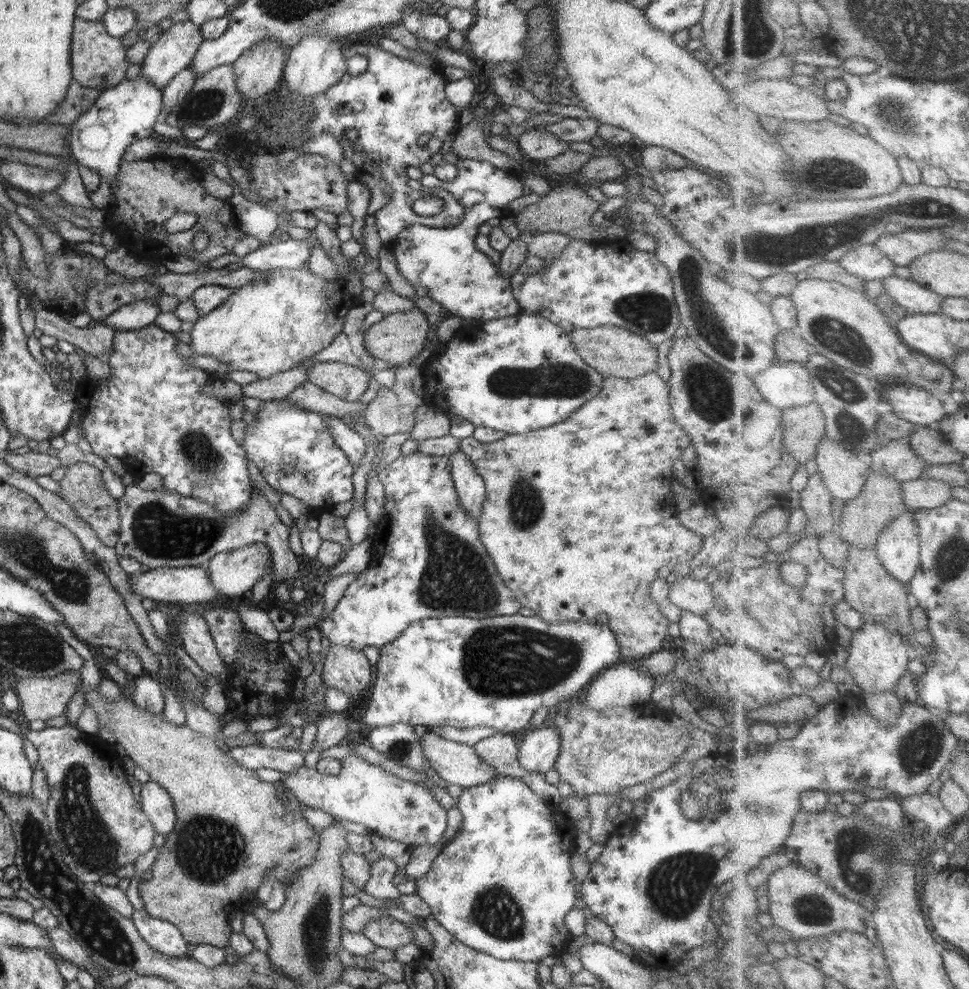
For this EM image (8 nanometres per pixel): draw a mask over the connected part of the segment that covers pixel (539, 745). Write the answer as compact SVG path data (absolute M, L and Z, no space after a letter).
M556 725L530 731L518 746L517 759L528 772L545 774L555 768L560 750L559 732Z

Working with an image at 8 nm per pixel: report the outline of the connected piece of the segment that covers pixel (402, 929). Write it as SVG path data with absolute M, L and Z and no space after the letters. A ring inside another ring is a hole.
M389 915L368 922L364 925L361 934L364 934L376 947L390 950L399 950L408 943L414 942L414 933L410 931L409 926L398 922Z

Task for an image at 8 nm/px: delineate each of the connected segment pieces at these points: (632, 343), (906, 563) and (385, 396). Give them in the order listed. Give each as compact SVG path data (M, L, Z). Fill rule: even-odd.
M611 326L574 328L569 335L582 360L604 377L632 379L656 371L658 368L657 346L625 328Z
M908 510L886 528L877 551L884 566L900 582L910 584L915 579L923 563L920 525L915 519L915 511Z
M411 362L393 368L396 383L391 388L381 385L376 398L366 404L366 409L361 413L372 432L382 439L396 434L404 434L404 432L411 432L414 424L416 424L414 411L416 411L418 405L423 405L424 399L422 397L424 395L424 386L422 385L424 380L421 377L420 367Z

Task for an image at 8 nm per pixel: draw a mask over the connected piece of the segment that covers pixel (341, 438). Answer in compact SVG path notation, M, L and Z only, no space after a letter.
M320 415L324 418L326 426L330 428L330 434L334 437L338 448L346 454L348 461L352 467L360 466L364 461L366 453L368 453L368 446L364 442L364 438L358 432L352 430L342 422L340 418L330 417L328 415Z

